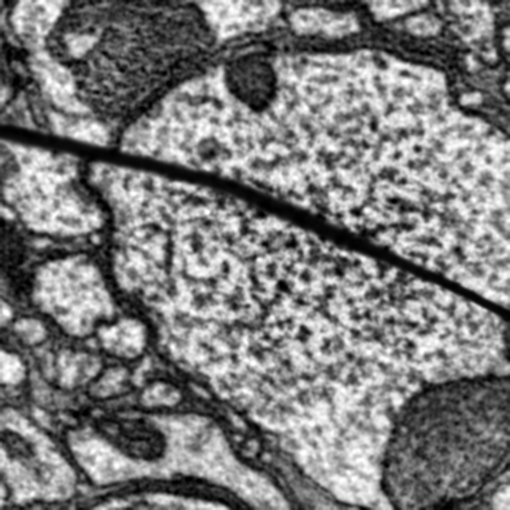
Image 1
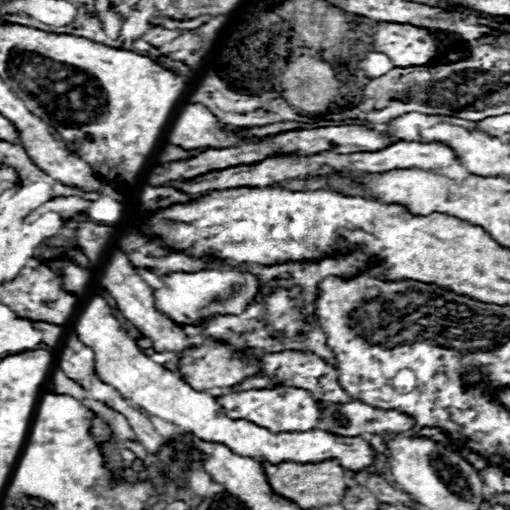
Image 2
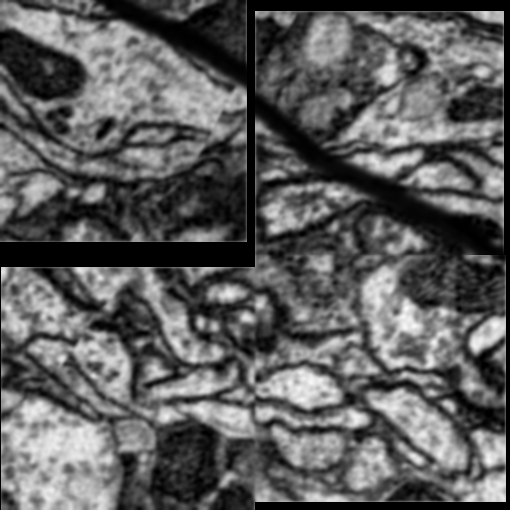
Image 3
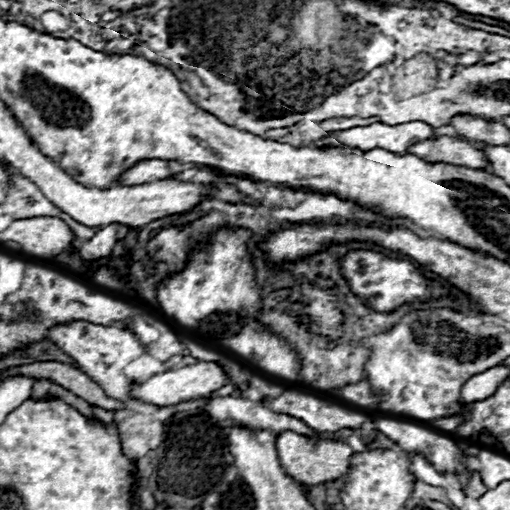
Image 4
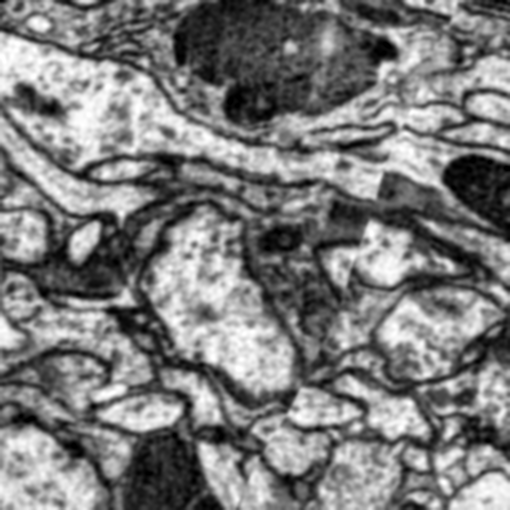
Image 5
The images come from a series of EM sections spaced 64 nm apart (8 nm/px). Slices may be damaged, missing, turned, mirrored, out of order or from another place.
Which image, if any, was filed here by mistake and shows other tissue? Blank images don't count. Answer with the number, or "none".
1

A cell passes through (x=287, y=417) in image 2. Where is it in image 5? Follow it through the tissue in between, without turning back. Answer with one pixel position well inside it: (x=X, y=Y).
(x=312, y=407)

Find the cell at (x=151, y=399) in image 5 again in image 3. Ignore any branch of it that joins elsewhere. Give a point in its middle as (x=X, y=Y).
(x=204, y=382)

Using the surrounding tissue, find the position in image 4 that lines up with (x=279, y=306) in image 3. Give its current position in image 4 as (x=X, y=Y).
(x=276, y=358)

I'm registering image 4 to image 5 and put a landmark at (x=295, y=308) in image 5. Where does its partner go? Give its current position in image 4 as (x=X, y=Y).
(x=308, y=311)

